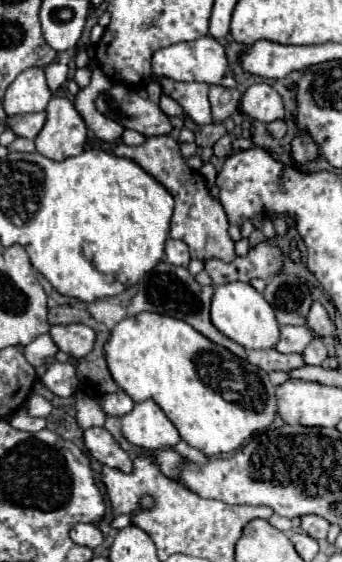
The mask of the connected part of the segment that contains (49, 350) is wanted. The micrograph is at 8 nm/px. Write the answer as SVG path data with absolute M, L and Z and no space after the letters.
M40 335L40 337L36 337L32 343L28 343L24 347L24 357L34 367L54 361L56 353L58 353L58 347L50 339L50 335Z

